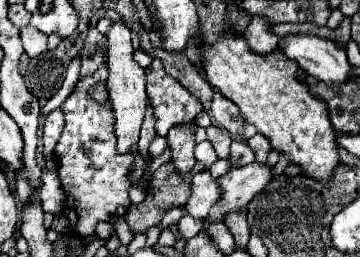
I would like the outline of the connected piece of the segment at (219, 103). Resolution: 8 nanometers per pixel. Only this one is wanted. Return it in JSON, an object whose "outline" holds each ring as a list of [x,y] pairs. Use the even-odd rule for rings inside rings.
{"outline":[[[214,92],[214,100],[212,100],[212,110],[210,110],[214,122],[228,130],[234,136],[242,136],[244,130],[244,118],[240,116],[240,110],[224,96],[220,96],[220,92]]]}

